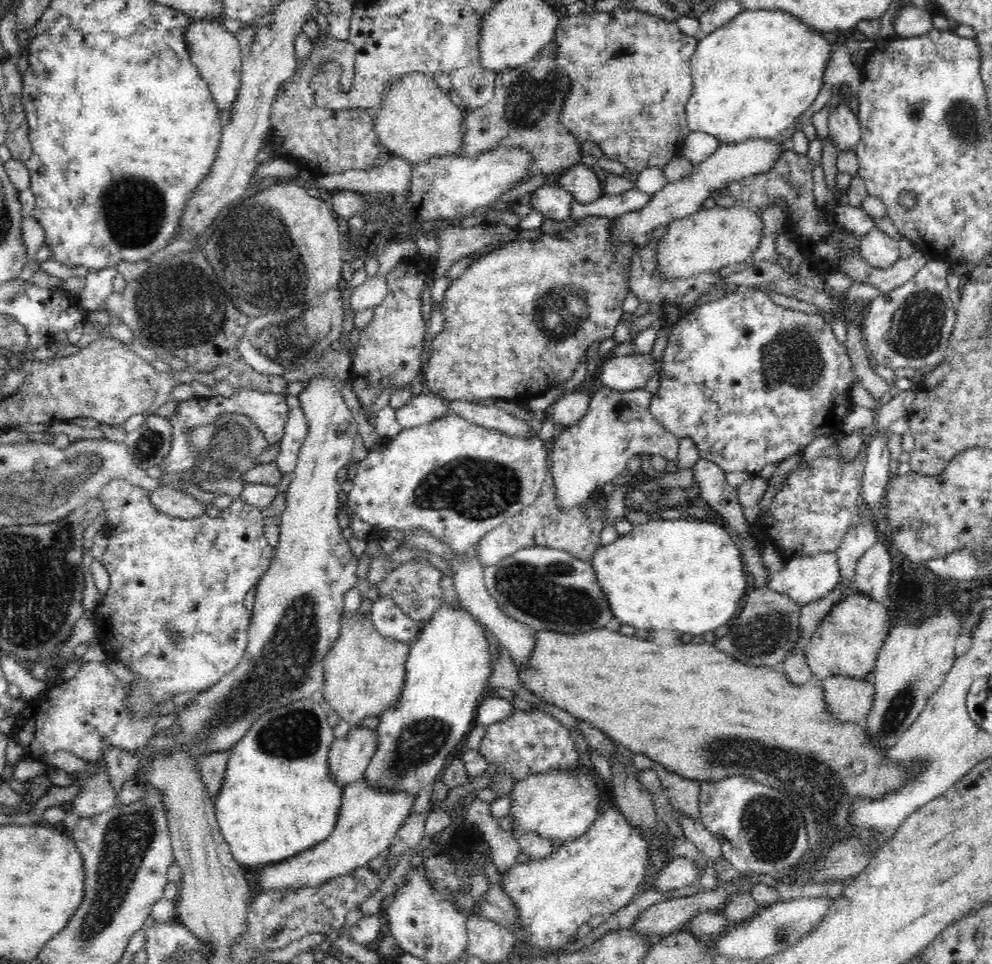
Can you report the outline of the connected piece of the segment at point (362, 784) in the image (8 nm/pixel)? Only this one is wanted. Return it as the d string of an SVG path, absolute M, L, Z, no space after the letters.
M363 778L343 789L342 806L340 806L333 833L325 841L319 842L312 849L305 850L295 857L258 866L254 872L254 880L260 892L320 886L332 878L350 874L352 870L366 866L372 858L376 858L380 852L389 848L418 798L408 793L374 788Z

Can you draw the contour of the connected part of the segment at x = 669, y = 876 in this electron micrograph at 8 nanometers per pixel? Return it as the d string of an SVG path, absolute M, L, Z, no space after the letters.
M674 857L667 862L655 877L652 886L662 892L666 890L678 890L684 886L694 885L700 878L700 871L694 859L688 857Z

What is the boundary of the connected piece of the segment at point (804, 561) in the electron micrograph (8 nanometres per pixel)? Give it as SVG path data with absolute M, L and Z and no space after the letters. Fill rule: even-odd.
M818 552L814 556L806 558L792 557L778 571L767 572L767 589L787 594L796 604L804 606L824 598L839 584L840 567L838 566L838 557L835 552Z

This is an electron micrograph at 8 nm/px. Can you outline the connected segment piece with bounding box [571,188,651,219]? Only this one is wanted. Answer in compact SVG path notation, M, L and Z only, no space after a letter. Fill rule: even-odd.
M637 188L618 195L602 195L588 204L573 203L571 214L588 214L608 219L616 219L622 214L642 209L650 202L650 197Z

